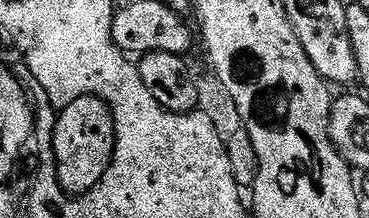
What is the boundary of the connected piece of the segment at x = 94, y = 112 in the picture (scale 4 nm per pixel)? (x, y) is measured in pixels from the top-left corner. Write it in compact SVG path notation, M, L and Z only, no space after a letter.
M80 96L75 98L75 102L60 109L53 126L51 160L57 166L59 186L72 197L83 196L104 178L113 161L113 152L117 149L113 112L99 98Z

